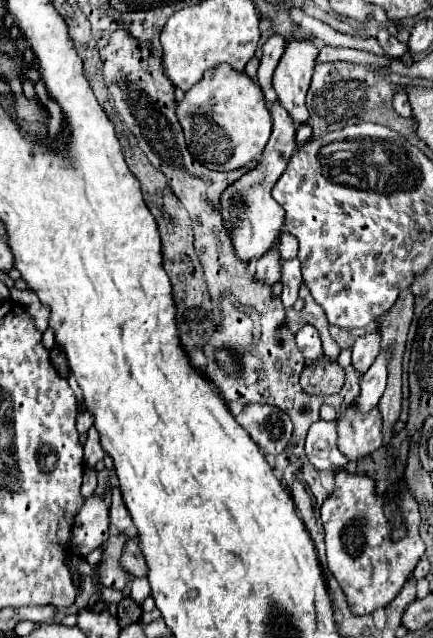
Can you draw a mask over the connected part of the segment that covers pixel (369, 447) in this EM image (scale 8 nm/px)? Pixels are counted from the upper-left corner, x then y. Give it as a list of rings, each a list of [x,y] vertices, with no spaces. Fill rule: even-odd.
[[[354,405],[338,419],[338,449],[348,461],[360,461],[382,447],[382,417],[378,409],[360,415]]]

